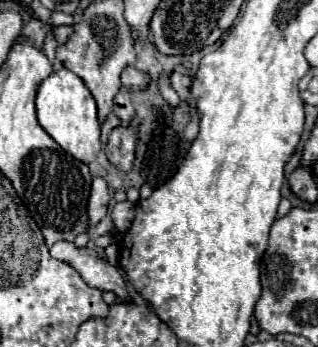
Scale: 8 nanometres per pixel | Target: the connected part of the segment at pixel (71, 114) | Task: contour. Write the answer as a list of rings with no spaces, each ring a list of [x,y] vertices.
[[[61,68],[59,72],[53,72],[49,78],[43,80],[37,92],[37,118],[43,130],[73,158],[91,164],[101,152],[99,118],[97,118],[95,100],[87,90],[87,86],[83,84],[83,80],[71,70]]]

